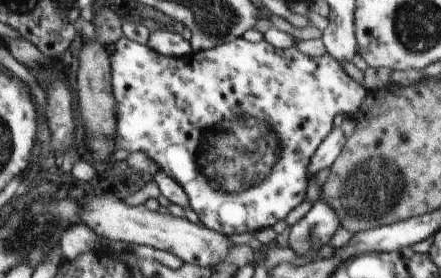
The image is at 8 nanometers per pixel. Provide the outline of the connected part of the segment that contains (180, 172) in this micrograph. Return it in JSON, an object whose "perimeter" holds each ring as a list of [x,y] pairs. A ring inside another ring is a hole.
{"perimeter":[[[123,35],[114,43],[114,51],[109,54],[111,67],[111,88],[115,99],[115,116],[117,124],[112,149],[124,150],[126,154],[132,152],[145,153],[158,167],[173,179],[184,190],[189,199],[189,207],[198,215],[202,226],[216,233],[229,235],[252,234],[259,229],[271,228],[278,220],[284,220],[291,209],[294,209],[304,199],[306,191],[306,170],[308,161],[320,147],[320,143],[332,131],[332,121],[340,113],[344,117],[352,117],[354,111],[362,105],[362,99],[367,95],[366,89],[348,77],[340,62],[330,54],[309,56],[295,45],[286,49],[276,49],[268,45],[263,39],[258,42],[248,42],[241,37],[217,45],[204,51],[191,51],[184,57],[164,57],[152,51],[147,45],[140,45],[130,41]]]}

